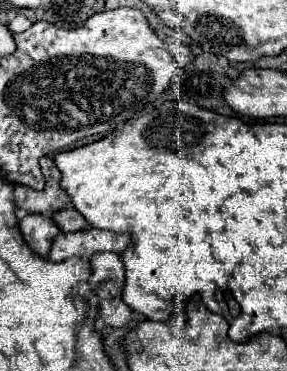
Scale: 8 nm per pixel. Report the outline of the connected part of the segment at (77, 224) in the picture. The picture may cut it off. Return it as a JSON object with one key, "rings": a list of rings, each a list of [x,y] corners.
{"rings":[[[68,206],[64,210],[54,212],[52,220],[58,224],[58,228],[62,232],[78,232],[78,230],[90,230],[92,228],[74,206]]]}

